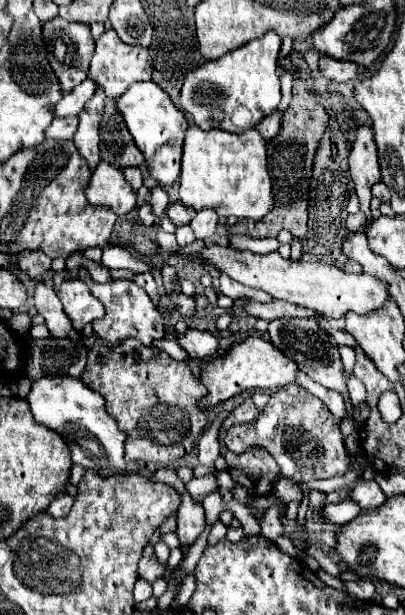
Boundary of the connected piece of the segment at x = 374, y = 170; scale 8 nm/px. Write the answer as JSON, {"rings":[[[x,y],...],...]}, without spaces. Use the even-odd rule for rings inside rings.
{"rings":[[[368,125],[358,129],[348,161],[350,161],[350,177],[356,185],[356,195],[360,199],[360,211],[370,217],[370,199],[372,199],[370,189],[374,183],[380,181],[380,165],[374,133]]]}

